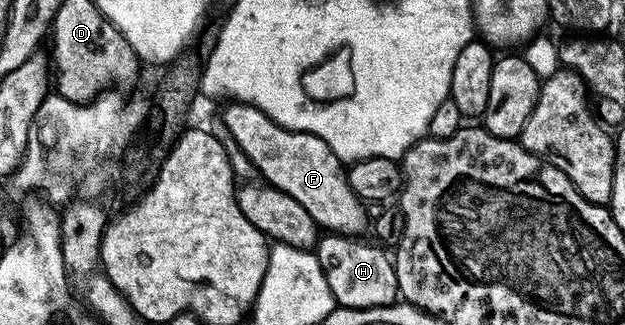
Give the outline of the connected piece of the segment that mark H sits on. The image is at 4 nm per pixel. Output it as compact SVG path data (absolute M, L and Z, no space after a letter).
M326 232L318 239L318 263L324 272L324 280L328 280L328 288L332 288L332 296L338 306L376 308L393 306L399 301L393 257L381 245L373 241L365 242L366 240L362 236L339 232Z

